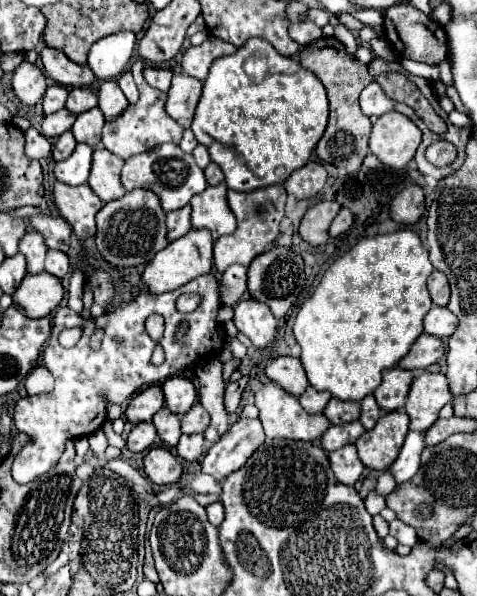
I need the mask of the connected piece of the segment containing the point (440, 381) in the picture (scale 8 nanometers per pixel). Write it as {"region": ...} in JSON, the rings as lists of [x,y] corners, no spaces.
{"region":[[[417,373],[405,403],[405,411],[411,417],[409,429],[427,431],[439,419],[441,407],[447,405],[451,397],[453,395],[443,373]]]}

